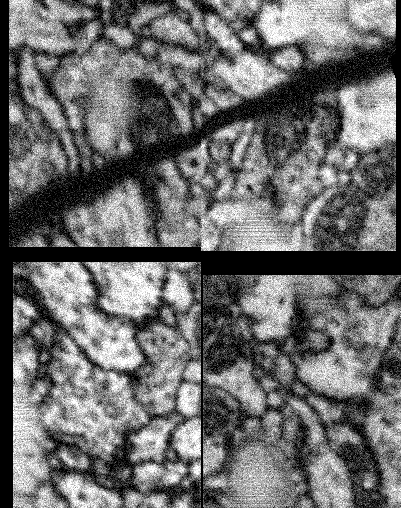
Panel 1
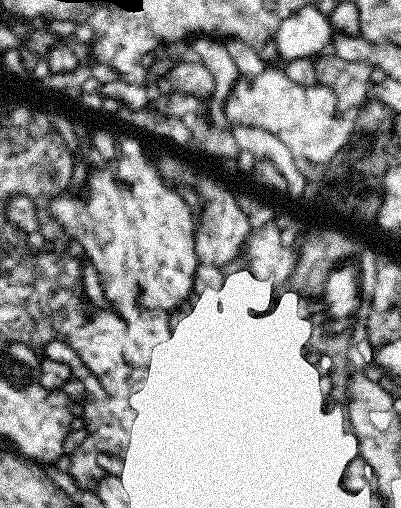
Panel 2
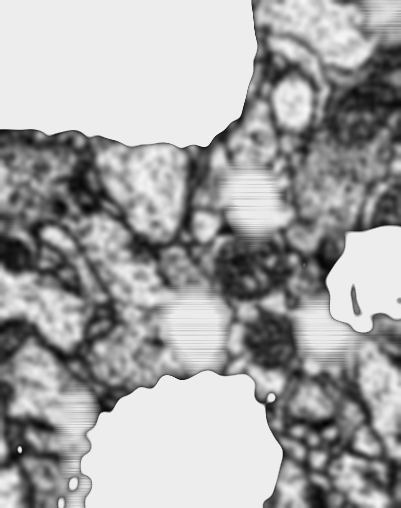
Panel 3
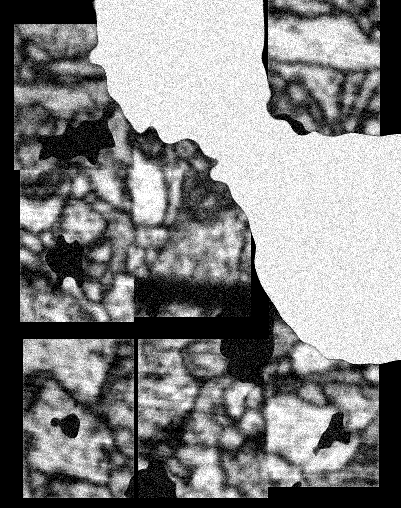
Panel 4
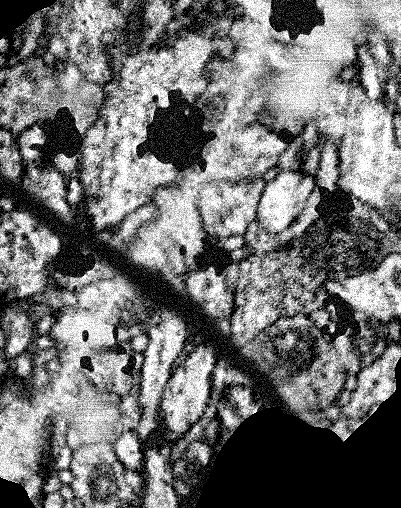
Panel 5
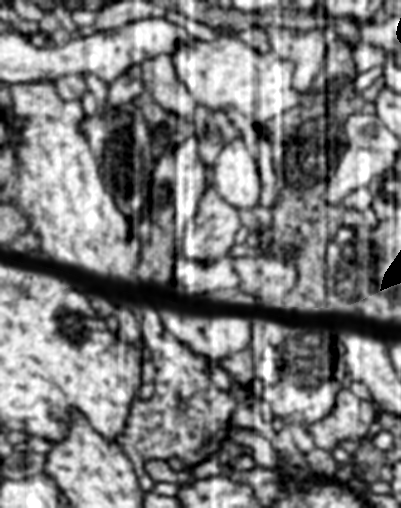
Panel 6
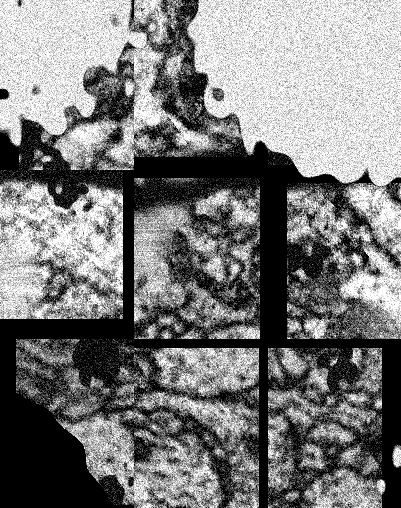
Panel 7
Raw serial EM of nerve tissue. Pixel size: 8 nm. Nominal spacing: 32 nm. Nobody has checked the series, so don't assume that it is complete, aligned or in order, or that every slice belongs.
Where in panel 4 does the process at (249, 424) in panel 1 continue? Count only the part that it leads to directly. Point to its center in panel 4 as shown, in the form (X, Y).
(80, 186)

